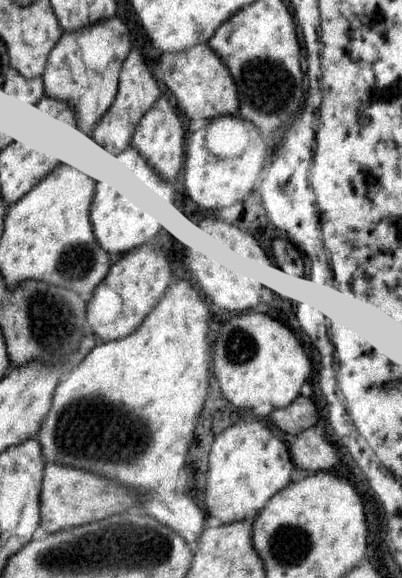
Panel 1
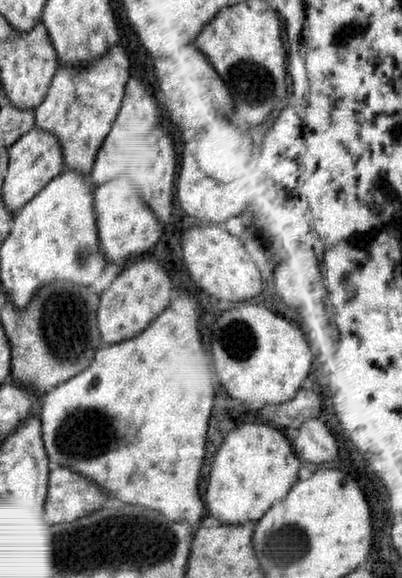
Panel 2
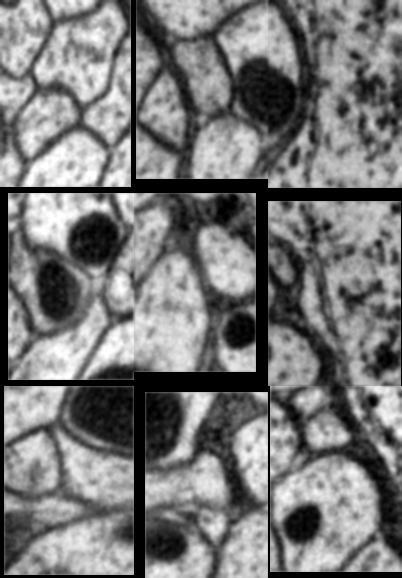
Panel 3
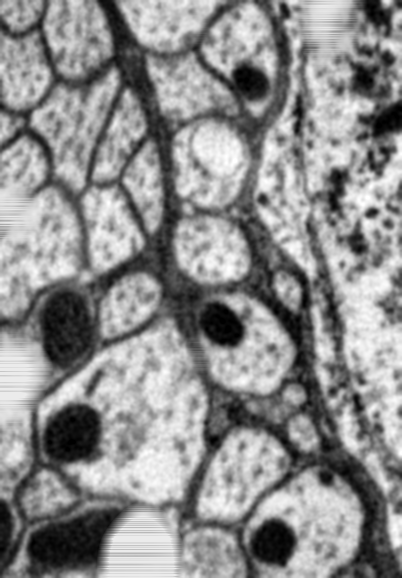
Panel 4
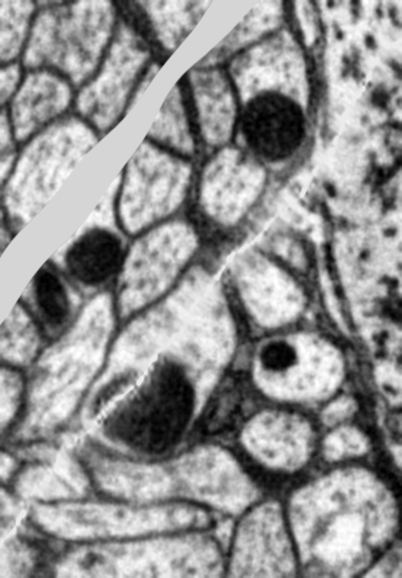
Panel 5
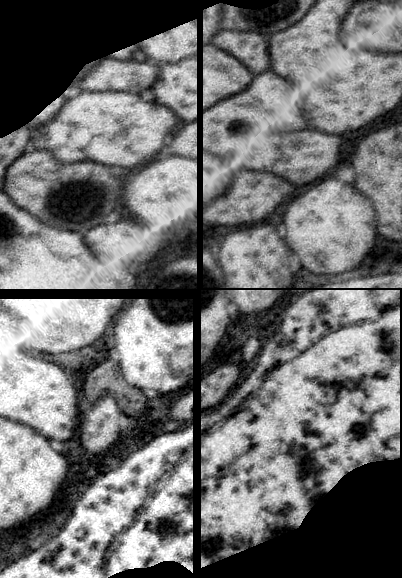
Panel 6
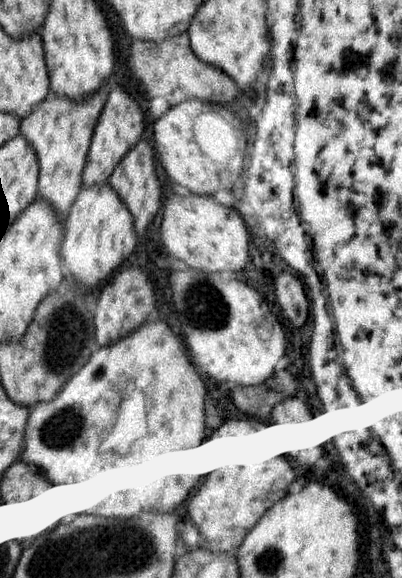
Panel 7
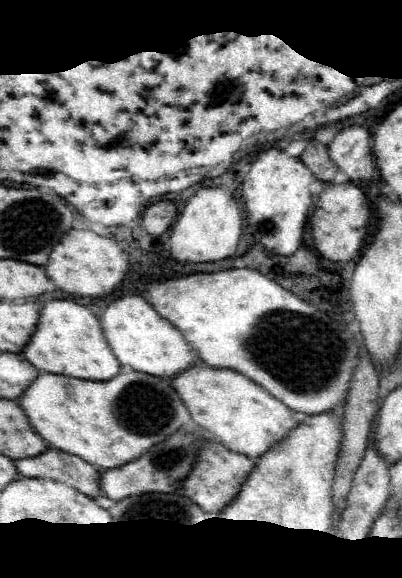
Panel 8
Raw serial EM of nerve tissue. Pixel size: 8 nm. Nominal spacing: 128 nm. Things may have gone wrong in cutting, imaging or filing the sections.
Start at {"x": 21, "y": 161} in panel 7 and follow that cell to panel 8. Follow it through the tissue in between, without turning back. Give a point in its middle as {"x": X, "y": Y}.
{"x": 1, "y": 424}

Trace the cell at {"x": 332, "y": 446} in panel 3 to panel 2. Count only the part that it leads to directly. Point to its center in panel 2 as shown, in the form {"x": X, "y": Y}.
{"x": 313, "y": 442}

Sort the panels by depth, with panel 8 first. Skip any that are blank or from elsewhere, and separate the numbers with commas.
8, 5, 3, 1, 2, 4, 7, 6

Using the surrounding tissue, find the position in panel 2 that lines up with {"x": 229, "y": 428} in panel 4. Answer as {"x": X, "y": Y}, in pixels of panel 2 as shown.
{"x": 232, "y": 435}

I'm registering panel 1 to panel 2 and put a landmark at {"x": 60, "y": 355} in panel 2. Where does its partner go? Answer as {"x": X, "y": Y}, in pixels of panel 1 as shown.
{"x": 51, "y": 358}

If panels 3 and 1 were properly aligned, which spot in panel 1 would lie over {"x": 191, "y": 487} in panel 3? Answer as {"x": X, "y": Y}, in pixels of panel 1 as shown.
{"x": 175, "y": 492}

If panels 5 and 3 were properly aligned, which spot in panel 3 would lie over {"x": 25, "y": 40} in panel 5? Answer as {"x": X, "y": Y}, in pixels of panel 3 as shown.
{"x": 41, "y": 43}

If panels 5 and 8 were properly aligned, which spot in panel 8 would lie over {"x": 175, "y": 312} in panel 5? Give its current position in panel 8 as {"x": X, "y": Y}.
{"x": 210, "y": 322}

